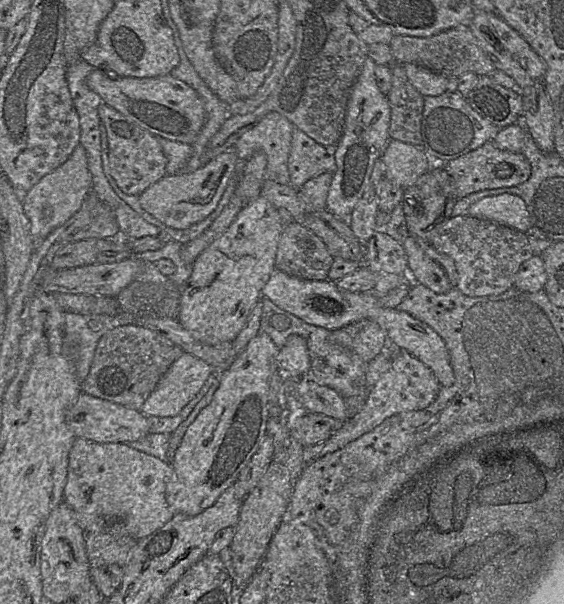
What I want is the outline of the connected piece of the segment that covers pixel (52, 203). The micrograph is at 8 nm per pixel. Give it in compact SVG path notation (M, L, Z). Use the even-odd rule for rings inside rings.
M78 144L70 157L55 170L42 177L27 192L22 193L23 210L29 221L29 230L35 240L46 238L63 225L82 206L92 191L92 178L88 169L87 154Z

